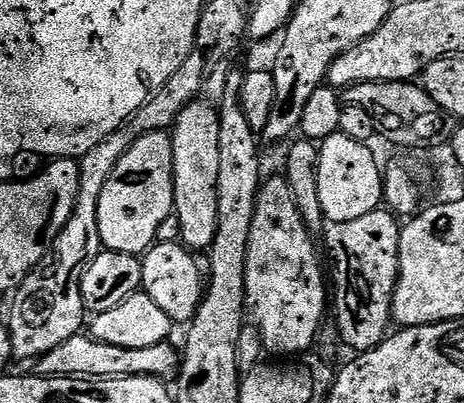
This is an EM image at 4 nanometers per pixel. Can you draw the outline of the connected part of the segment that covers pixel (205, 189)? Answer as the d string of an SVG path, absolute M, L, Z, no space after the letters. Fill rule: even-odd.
M193 101L171 128L174 213L180 222L183 246L196 253L207 252L214 241L218 217L218 121L217 108L207 101Z

